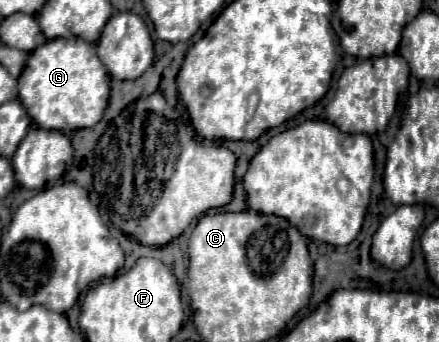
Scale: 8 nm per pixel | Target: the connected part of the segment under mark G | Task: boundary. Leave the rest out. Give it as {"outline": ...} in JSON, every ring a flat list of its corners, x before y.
{"outline":[[81,38,47,40,31,52,21,74,23,80,19,76,19,100,41,128,73,134,79,128,95,126,103,118,109,102,109,74,103,68,93,44]]}

